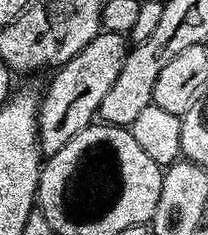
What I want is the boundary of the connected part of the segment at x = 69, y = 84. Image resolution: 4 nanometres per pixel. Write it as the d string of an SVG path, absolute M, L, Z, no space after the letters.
M101 31L74 58L55 69L48 90L40 101L40 115L36 118L36 127L40 133L40 151L45 157L53 156L74 134L78 134L97 119L102 98L106 98L110 86L114 86L114 78L118 78L118 70L122 70L126 55L125 37Z

